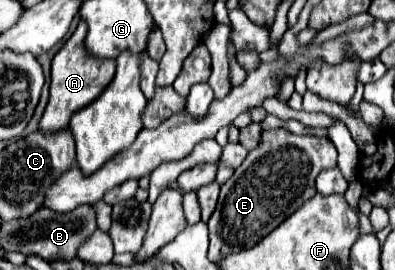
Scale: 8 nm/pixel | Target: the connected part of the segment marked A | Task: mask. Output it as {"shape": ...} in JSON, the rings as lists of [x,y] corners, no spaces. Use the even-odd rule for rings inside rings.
{"shape":[[[80,22],[76,32],[66,40],[52,60],[52,82],[50,82],[50,100],[40,118],[42,132],[60,132],[68,128],[68,122],[76,110],[88,106],[100,96],[100,92],[110,84],[116,72],[116,60],[98,60],[84,50],[86,24]]]}

